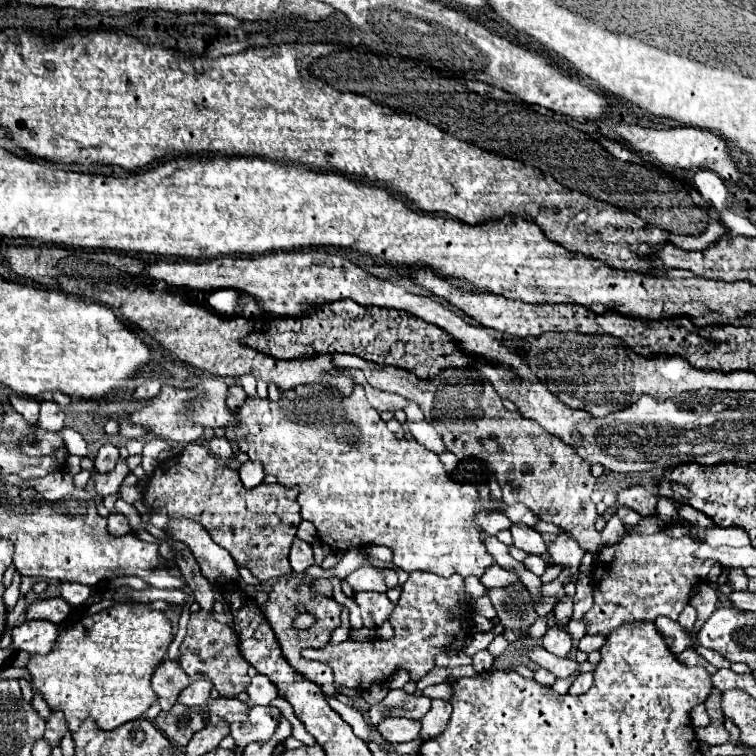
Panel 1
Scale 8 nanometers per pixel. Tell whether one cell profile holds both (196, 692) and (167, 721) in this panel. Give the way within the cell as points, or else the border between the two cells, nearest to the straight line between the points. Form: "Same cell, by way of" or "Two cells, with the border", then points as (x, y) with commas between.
Two cells, with the border (178, 704), (180, 706), (189, 706), (193, 709), (200, 709)

